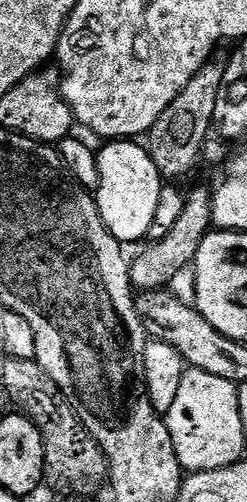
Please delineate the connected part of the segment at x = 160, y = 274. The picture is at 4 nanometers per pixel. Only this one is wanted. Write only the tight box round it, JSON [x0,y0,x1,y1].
[130,187,213,292]

